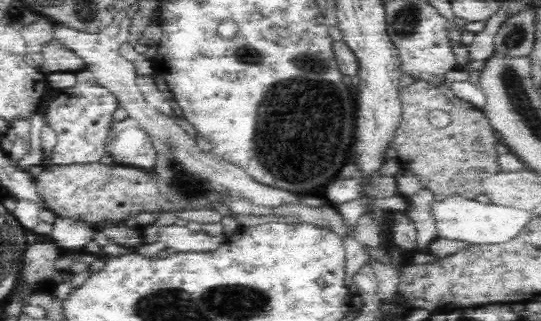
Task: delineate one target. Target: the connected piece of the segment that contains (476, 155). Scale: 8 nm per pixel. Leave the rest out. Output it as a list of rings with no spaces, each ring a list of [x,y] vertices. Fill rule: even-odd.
[[[415,79],[413,84],[400,87],[399,99],[399,121],[387,142],[387,148],[398,152],[399,170],[413,174],[421,189],[430,190],[437,202],[454,195],[475,199],[485,194],[485,190],[472,188],[472,182],[478,184],[483,178],[498,174],[502,167],[496,150],[500,137],[484,112],[477,105],[454,96],[449,84],[426,79]],[[431,110],[448,112],[451,122],[445,128],[434,127],[428,121]]]

